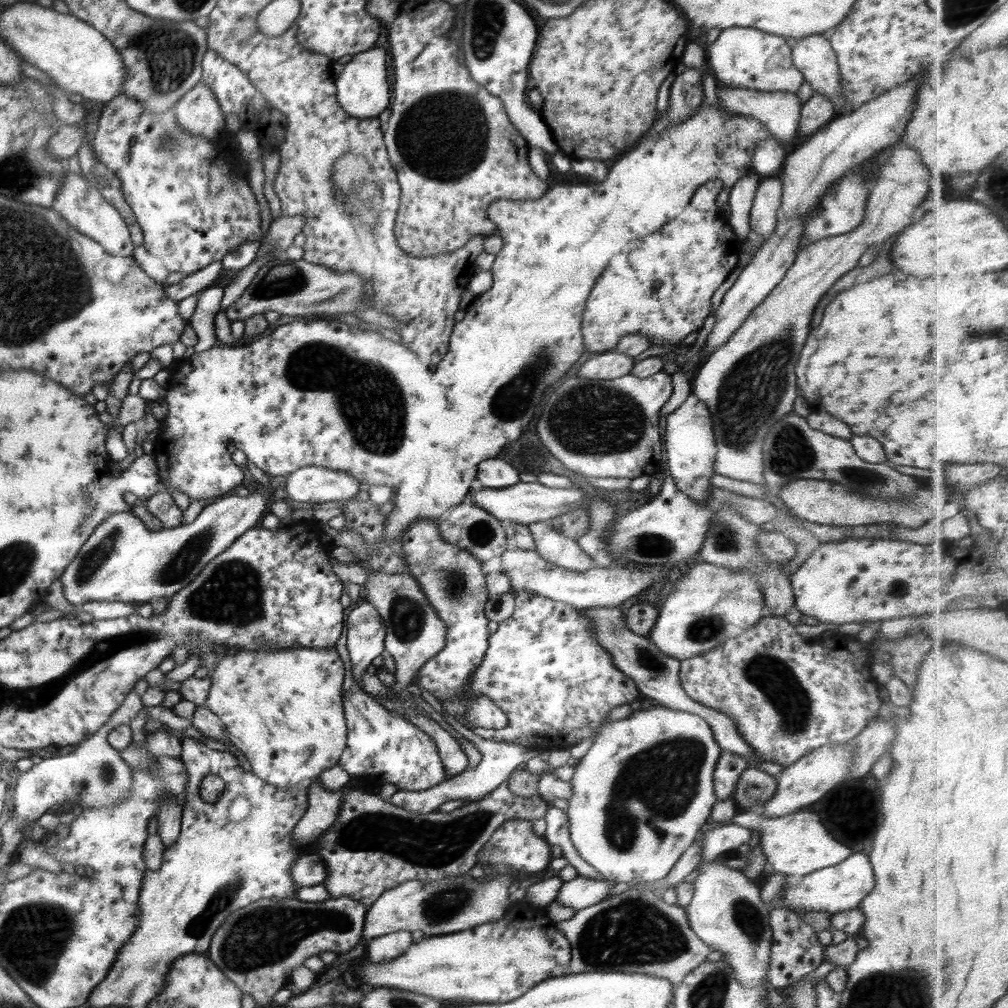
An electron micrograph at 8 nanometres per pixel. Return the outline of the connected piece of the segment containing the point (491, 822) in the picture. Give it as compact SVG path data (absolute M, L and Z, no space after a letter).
M502 781L492 794L476 801L466 802L464 806L445 813L438 810L428 814L418 814L385 802L373 791L350 789L347 784L338 791L342 794L342 806L334 824L314 842L316 854L327 868L327 877L322 885L332 898L350 897L365 904L367 910L385 891L397 887L409 880L427 882L454 878L467 874L477 864L478 851L488 842L491 834L506 820L522 819L525 821L542 818L548 810L548 802L540 796L520 798L508 790L508 781Z

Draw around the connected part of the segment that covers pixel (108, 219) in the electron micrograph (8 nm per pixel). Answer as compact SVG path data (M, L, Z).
M65 170L62 187L58 187L56 199L52 210L60 212L68 224L72 225L78 233L90 237L92 241L98 242L102 249L112 256L132 257L134 244L126 222L120 216L120 212L102 197L101 193L90 184L82 174L73 174Z

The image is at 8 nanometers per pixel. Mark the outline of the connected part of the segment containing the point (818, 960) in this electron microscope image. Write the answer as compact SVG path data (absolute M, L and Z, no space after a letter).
M782 906L770 908L769 923L773 933L767 982L771 989L783 989L822 964L824 947L816 937L817 931L797 913Z

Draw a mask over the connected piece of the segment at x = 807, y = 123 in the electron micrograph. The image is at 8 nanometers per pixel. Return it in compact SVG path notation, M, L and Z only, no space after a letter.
M815 92L810 100L801 105L798 134L811 136L826 126L837 115L830 99Z

